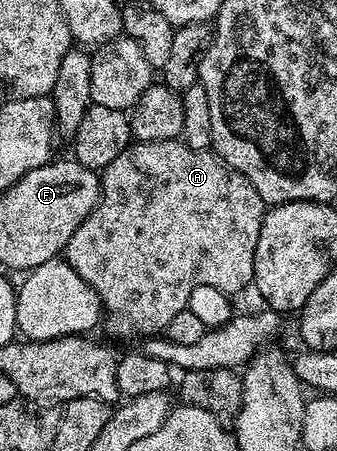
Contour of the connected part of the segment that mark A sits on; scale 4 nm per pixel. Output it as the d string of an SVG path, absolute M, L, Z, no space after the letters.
M174 140L172 142L139 142L134 141L126 150L119 152L111 164L107 164L99 174L101 180L101 199L97 201L97 207L75 228L75 234L71 240L67 240L63 257L91 288L99 296L104 310L103 330L114 334L117 338L137 338L142 336L157 336L171 324L171 319L178 312L187 309L191 300L191 292L195 288L206 286L207 288L219 288L228 296L236 296L241 289L247 287L253 280L253 269L255 268L255 248L259 244L259 232L267 213L265 201L255 192L255 188L239 172L235 172L227 163L221 161L212 149L196 150L187 148L184 141Z

